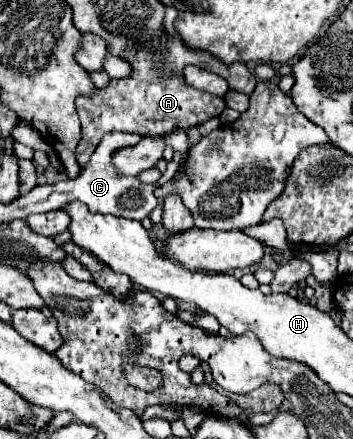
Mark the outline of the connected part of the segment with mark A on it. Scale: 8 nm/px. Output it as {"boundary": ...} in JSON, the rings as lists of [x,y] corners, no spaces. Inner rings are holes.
{"boundary":[[[167,37],[165,43],[151,43],[149,47],[143,47],[137,53],[127,53],[123,57],[133,67],[133,73],[129,77],[113,79],[109,87],[97,89],[93,97],[77,97],[75,101],[81,119],[81,129],[83,129],[83,137],[77,145],[77,163],[81,167],[87,165],[101,137],[109,131],[137,133],[143,137],[161,137],[175,129],[185,131],[191,125],[201,125],[207,119],[221,115],[221,111],[225,109],[223,97],[187,85],[181,77],[185,65],[197,65],[201,69],[217,73],[229,83],[229,89],[237,89],[247,95],[257,85],[255,75],[245,67],[245,63],[227,65],[207,51],[195,51],[185,47],[183,41],[175,37]]]}

